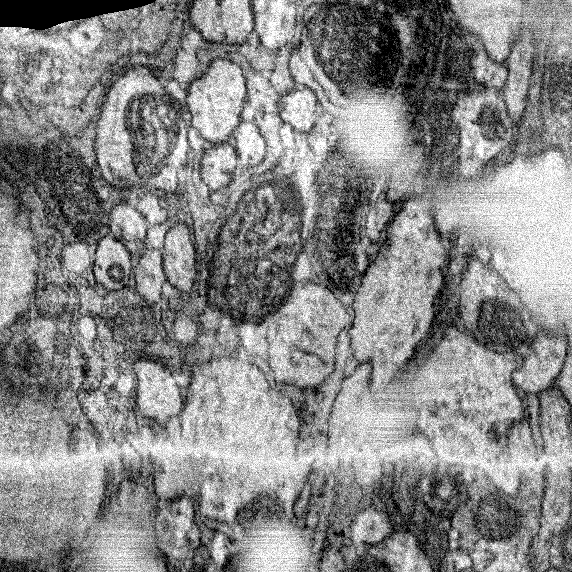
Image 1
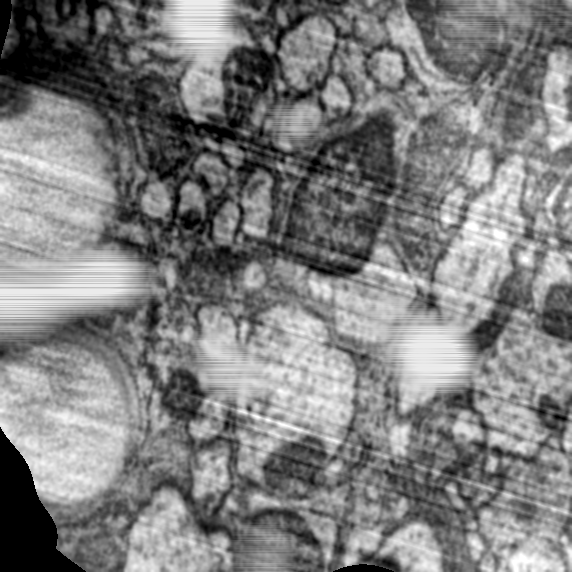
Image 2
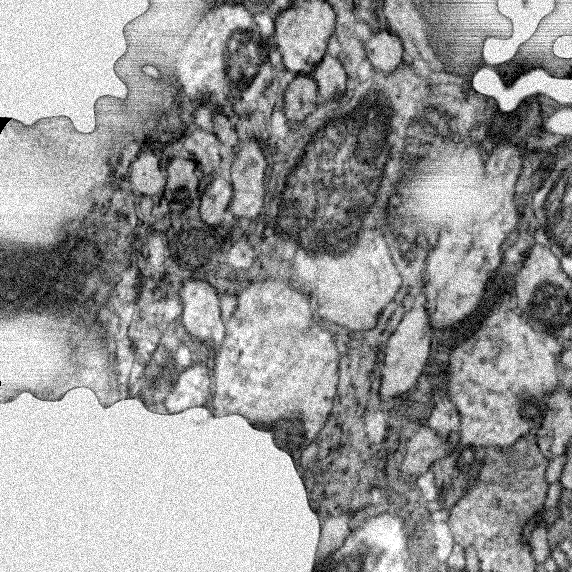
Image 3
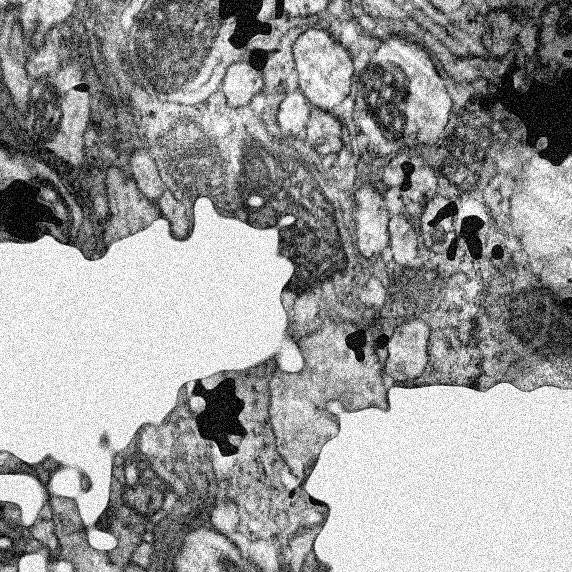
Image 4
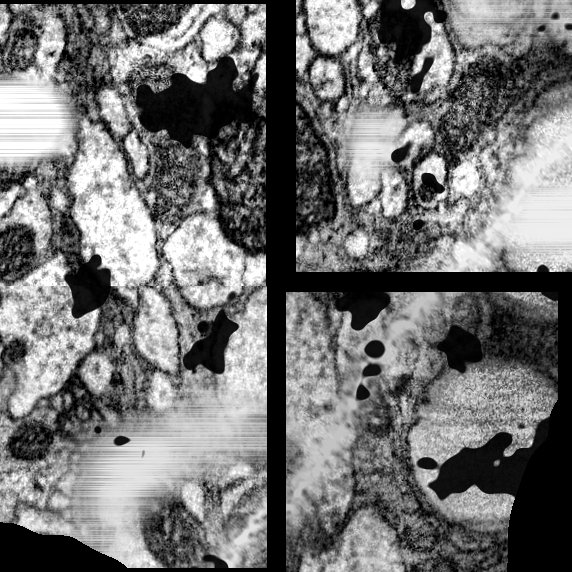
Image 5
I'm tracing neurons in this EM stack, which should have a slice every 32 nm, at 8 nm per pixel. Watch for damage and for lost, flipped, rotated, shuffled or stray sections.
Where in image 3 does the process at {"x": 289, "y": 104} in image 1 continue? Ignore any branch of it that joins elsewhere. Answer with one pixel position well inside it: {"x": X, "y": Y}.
{"x": 384, "y": 50}

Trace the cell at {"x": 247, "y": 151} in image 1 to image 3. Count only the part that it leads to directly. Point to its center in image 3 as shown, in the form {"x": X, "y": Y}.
{"x": 331, "y": 78}

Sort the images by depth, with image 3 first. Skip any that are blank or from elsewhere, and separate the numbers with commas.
3, 2, 4, 5, 1

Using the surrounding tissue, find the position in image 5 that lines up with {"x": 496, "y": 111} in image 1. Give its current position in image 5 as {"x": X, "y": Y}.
{"x": 19, "y": 40}

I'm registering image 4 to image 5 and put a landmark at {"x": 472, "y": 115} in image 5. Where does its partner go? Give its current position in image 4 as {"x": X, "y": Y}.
{"x": 473, "y": 155}

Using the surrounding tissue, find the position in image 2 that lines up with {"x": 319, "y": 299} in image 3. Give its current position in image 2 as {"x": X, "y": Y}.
{"x": 335, "y": 314}

